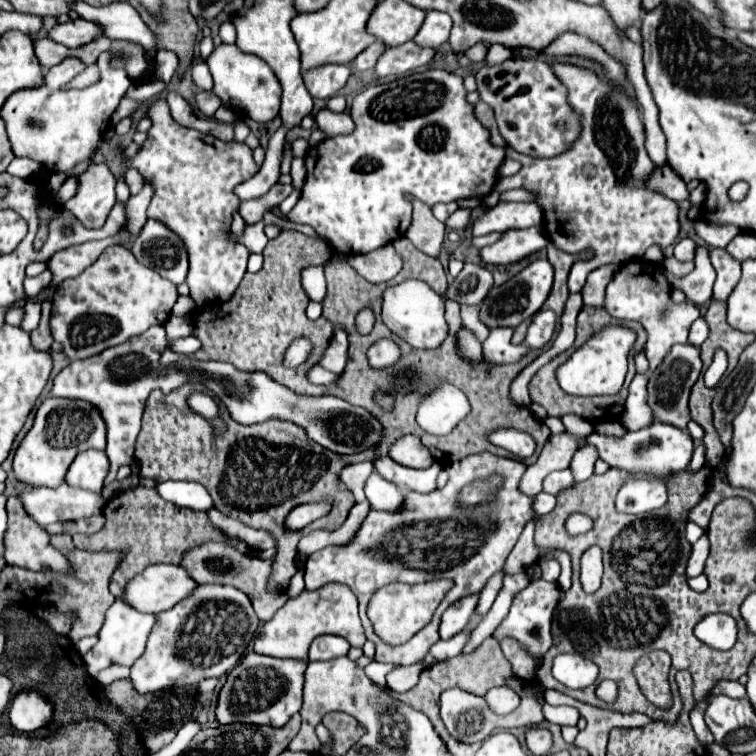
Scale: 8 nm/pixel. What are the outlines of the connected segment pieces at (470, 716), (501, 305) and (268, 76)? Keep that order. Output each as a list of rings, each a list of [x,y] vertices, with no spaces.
[[[450,688],[444,691],[440,696],[440,716],[448,728],[448,732],[460,740],[460,742],[466,742],[466,744],[472,744],[472,742],[482,742],[486,740],[494,730],[502,728],[502,722],[500,722],[500,716],[494,714],[484,696],[476,696],[476,694],[470,694],[462,688]]]
[[[536,258],[532,260],[522,272],[518,272],[510,282],[502,286],[494,286],[486,300],[480,304],[480,318],[488,328],[498,328],[498,326],[512,326],[516,328],[520,322],[526,318],[534,316],[542,304],[546,302],[554,282],[554,266],[546,258]]]
[[[220,44],[206,58],[210,74],[214,78],[214,94],[220,100],[236,106],[236,110],[256,122],[272,120],[280,110],[280,82],[270,66],[254,54],[240,52],[234,44]]]

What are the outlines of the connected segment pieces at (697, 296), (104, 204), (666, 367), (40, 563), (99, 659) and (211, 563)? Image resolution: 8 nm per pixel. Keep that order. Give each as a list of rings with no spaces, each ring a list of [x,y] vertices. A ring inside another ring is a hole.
[[[696,246],[694,250],[694,264],[696,268],[684,276],[684,278],[676,278],[666,269],[664,273],[669,281],[672,284],[672,288],[678,288],[686,294],[686,298],[694,304],[706,304],[712,300],[712,286],[714,286],[714,268],[708,260],[708,248],[706,246]]]
[[[94,164],[76,176],[78,192],[62,208],[84,228],[102,228],[116,204],[116,178],[106,164]]]
[[[688,342],[686,344],[674,344],[670,348],[668,356],[664,356],[662,364],[650,374],[648,402],[654,410],[654,418],[664,422],[664,424],[686,428],[686,424],[690,422],[688,396],[690,396],[690,388],[694,386],[698,376],[700,376],[700,348],[696,348]]]
[[[8,498],[6,509],[8,512],[8,532],[6,532],[6,538],[4,538],[4,542],[6,542],[4,560],[10,566],[20,566],[20,568],[36,570],[36,572],[40,572],[40,570],[46,572],[44,568],[50,568],[50,572],[64,572],[64,574],[72,574],[74,572],[70,560],[62,552],[52,548],[48,532],[28,518],[28,514],[24,512],[24,508],[22,508],[18,498]]]
[[[116,600],[110,606],[110,616],[106,616],[106,622],[98,634],[98,644],[84,656],[84,664],[90,676],[94,676],[96,672],[108,668],[110,664],[124,664],[124,666],[132,666],[146,648],[146,640],[150,636],[150,630],[156,624],[156,616],[154,614],[144,614],[144,612],[136,612],[136,608],[132,608],[130,604],[124,604],[124,600]]]
[[[208,542],[202,546],[196,546],[184,554],[184,560],[180,564],[182,568],[188,570],[188,574],[198,582],[198,584],[228,584],[238,590],[242,590],[254,604],[254,610],[262,622],[270,620],[274,612],[288,602],[288,592],[272,592],[268,590],[268,576],[272,572],[272,560],[264,560],[260,556],[244,556],[236,552],[230,544],[220,544],[220,542]]]

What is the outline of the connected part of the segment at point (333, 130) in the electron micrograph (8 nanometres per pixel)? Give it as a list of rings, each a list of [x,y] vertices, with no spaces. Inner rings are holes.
[[[326,108],[318,112],[316,124],[324,132],[324,138],[332,138],[332,136],[338,136],[338,134],[348,134],[354,128],[354,120],[350,118],[350,114],[346,114],[346,112],[334,114]]]

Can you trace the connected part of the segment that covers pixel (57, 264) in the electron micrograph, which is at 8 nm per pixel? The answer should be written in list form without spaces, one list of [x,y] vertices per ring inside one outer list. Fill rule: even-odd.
[[[120,230],[116,236],[98,240],[98,242],[84,242],[78,246],[70,246],[66,250],[56,252],[50,260],[48,260],[48,268],[54,274],[54,286],[60,284],[62,280],[68,278],[76,278],[84,268],[88,268],[90,264],[94,264],[94,260],[108,248],[108,246],[124,246],[124,232]]]

